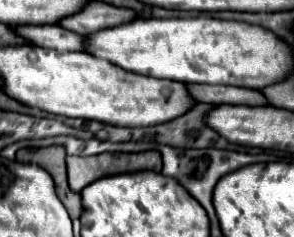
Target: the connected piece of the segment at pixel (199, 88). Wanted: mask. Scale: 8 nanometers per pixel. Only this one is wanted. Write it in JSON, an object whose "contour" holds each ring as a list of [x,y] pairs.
{"contour":[[[189,83],[189,93],[197,103],[243,103],[243,105],[263,105],[265,97],[255,89],[233,87],[233,85],[199,85]]]}

